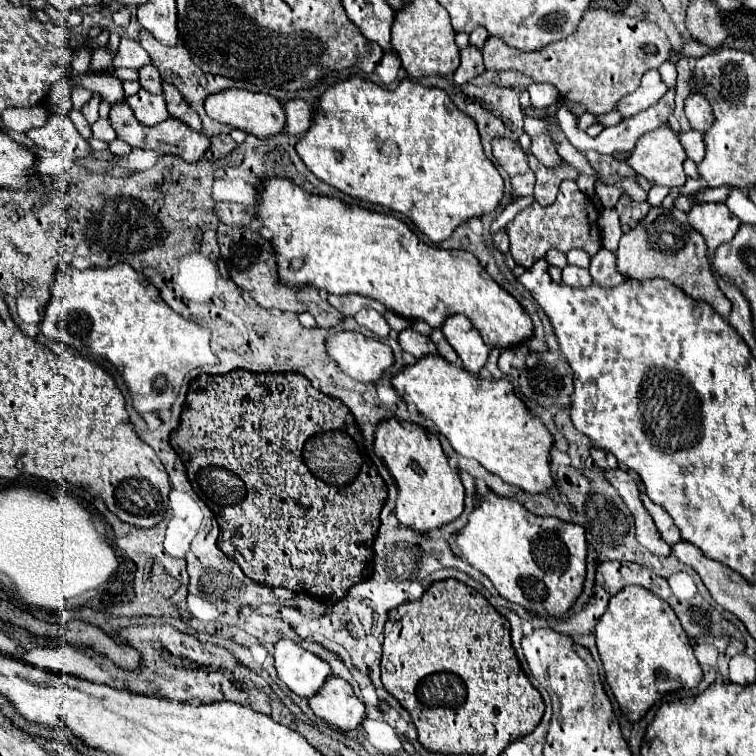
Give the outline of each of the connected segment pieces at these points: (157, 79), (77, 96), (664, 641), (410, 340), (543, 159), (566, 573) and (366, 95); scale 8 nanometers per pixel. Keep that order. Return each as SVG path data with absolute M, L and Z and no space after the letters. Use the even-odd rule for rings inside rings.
M149 64L149 66L143 66L139 70L139 82L145 90L149 90L151 94L163 94L163 86L161 86L161 76L159 76L159 70Z
M77 85L74 89L75 92L71 95L73 108L81 110L83 104L87 103L91 99L92 92Z
M625 586L621 592L617 592L609 600L605 614L599 618L595 626L595 636L597 636L597 648L603 660L607 682L621 706L623 716L629 722L639 722L647 714L647 710L657 700L663 698L663 694L669 694L681 688L695 688L703 678L701 666L693 654L693 644L687 638L685 630L681 628L679 618L675 616L675 612L665 600L657 598L653 592L649 592L643 586Z
M405 328L403 332L399 332L399 344L405 352L413 354L415 358L425 358L425 356L437 354L437 348L431 344L429 336L423 336L423 334L415 332L413 328Z
M541 134L541 136L535 136L533 138L533 142L531 142L531 154L535 156L535 158L539 158L539 162L541 164L545 164L545 166L557 166L559 162L561 162L561 158L559 158L559 154L555 152L555 146L553 146L553 142L549 140L549 136L547 134Z
M489 492L473 508L469 520L455 542L461 558L485 574L499 596L523 606L537 616L565 614L583 590L587 542L585 528L559 518L539 518L529 514L517 500Z
M357 76L327 88L323 94L323 114L321 108L315 112L313 126L297 142L297 152L319 180L353 198L375 202L405 214L429 236L431 242L447 240L453 230L469 218L495 212L503 198L503 178L483 152L475 120L463 114L441 88L425 88L413 84L409 78L391 92ZM387 138L399 146L397 158L379 154L379 146Z

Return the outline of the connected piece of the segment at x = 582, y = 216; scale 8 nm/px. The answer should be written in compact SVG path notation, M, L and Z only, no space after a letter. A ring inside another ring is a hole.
M565 180L559 187L558 196L551 206L541 206L541 204L531 204L529 208L521 210L507 226L507 234L511 238L511 254L519 266L531 268L537 260L545 256L547 250L557 248L561 252L569 252L573 248L583 248L591 256L597 254L601 248L601 238L599 238L599 226L597 218L599 212L595 210L593 202L589 202L589 212L587 212L587 196L577 188L575 180Z

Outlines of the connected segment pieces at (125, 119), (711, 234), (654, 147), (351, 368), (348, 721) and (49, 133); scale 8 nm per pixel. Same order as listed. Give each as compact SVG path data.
M125 100L113 104L111 112L109 112L109 122L113 126L113 130L117 132L117 138L125 140L129 146L133 148L143 148L143 150L157 150L163 154L177 154L187 162L197 162L203 158L205 150L209 148L209 138L203 132L195 132L193 128L189 128L187 124L183 124L181 120L175 120L173 116L169 116L167 120L155 124L155 126L143 126L133 110L129 108L129 104Z
M705 202L691 208L689 224L693 224L693 228L705 236L709 250L715 252L717 246L733 238L741 220L729 212L725 202Z
M663 124L661 128L645 132L643 136L639 136L631 156L627 158L627 162L631 164L631 168L637 174L645 176L655 186L667 186L667 188L677 188L677 186L685 184L685 180L687 180L687 176L683 172L683 162L685 160L687 160L687 154L681 146L679 134L673 132L673 128L669 124Z
M339 332L327 338L327 352L343 372L359 382L377 382L393 364L393 350L361 332Z
M331 676L321 692L309 698L309 706L315 716L341 730L355 730L365 720L367 712L365 704L355 696L351 684L337 676Z
M51 114L43 128L33 128L27 132L27 136L35 142L35 146L53 152L65 152L71 158L83 158L93 152L89 142L73 126L69 114Z

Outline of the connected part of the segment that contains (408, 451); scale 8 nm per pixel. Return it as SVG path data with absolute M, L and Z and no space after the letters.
M397 418L381 420L375 430L375 454L387 464L397 482L399 496L395 510L397 520L403 526L409 526L415 532L427 532L453 522L463 512L465 488L459 474L447 464L447 456L443 454L437 436L423 426Z

